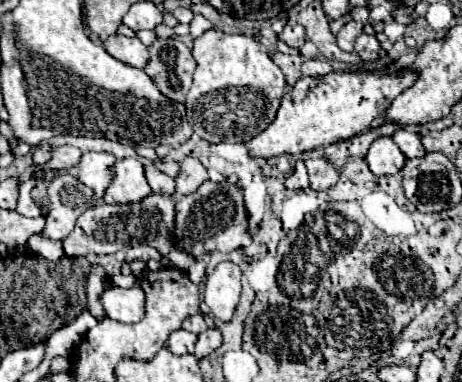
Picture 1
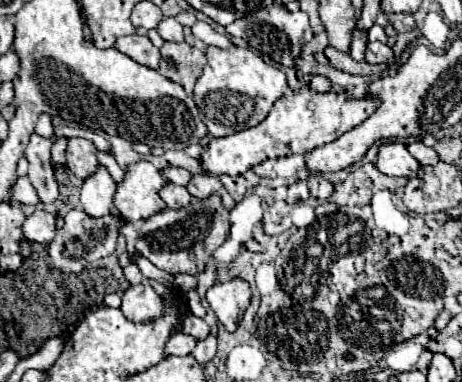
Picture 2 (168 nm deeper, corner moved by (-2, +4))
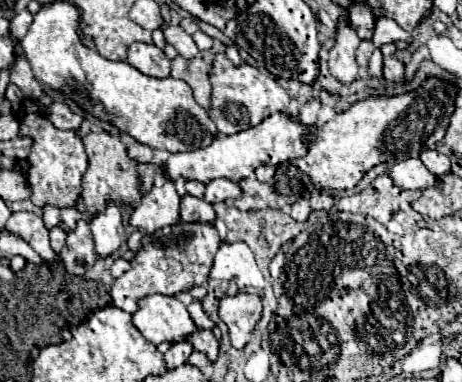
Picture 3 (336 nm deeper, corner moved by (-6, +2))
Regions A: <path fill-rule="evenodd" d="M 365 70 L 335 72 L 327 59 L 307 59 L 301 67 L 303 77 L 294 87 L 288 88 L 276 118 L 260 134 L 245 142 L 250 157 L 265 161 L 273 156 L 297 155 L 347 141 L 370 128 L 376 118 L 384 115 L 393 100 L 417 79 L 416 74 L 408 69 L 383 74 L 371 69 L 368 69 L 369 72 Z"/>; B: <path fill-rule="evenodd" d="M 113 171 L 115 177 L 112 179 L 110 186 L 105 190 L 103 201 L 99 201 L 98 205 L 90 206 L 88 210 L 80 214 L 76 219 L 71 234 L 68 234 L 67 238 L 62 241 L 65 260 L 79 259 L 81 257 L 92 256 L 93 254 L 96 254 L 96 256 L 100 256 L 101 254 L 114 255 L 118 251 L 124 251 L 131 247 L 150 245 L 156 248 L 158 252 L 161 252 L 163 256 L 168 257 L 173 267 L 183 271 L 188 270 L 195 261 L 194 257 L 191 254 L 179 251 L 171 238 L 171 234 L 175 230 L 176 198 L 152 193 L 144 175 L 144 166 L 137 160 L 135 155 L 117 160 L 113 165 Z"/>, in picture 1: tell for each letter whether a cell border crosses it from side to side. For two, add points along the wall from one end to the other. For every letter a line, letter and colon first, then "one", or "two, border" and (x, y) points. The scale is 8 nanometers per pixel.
A: two, border (332, 71), (316, 77), (310, 75), (303, 76)
B: two, border (151, 193), (140, 201), (133, 203), (107, 203), (102, 201)

